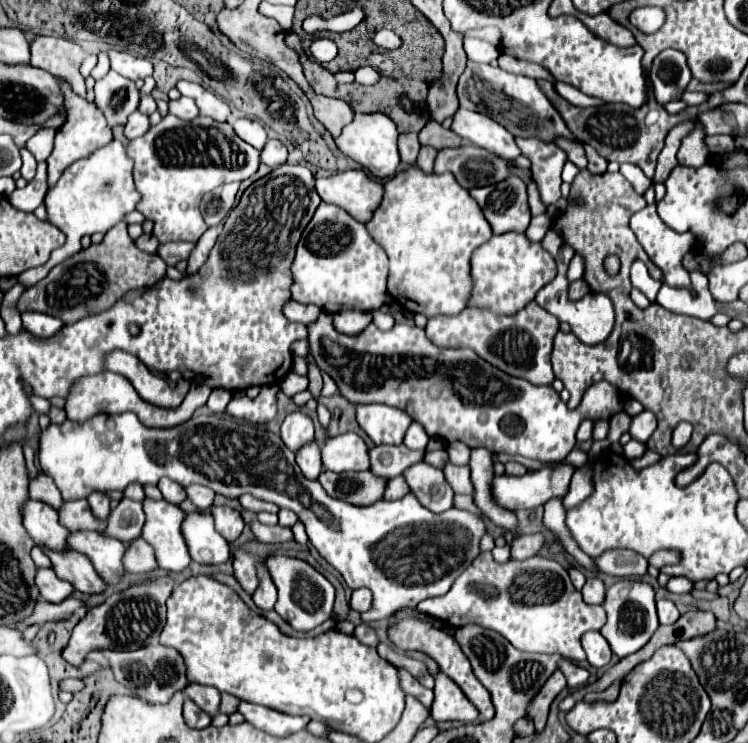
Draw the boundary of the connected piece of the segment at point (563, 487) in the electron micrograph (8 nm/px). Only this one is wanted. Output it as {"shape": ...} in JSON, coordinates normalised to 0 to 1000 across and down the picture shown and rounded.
{"shape":[[[758,623],[729,626],[697,642],[670,639],[659,645],[659,672],[683,688],[715,685],[739,669],[755,669],[769,629]]]}

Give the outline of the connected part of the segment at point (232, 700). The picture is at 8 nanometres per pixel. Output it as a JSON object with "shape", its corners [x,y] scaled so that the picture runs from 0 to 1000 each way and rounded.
{"shape":[[[295,933],[295,960],[309,962],[309,960],[317,957],[317,949],[320,949],[320,941],[317,938],[303,935],[303,933]]]}

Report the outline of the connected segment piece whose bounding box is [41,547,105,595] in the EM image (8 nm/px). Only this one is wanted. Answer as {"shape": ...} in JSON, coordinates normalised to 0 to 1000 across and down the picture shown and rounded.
{"shape":[[[55,736],[55,739],[57,739],[60,747],[68,752],[68,766],[76,771],[76,777],[98,785],[98,790],[100,790],[103,795],[111,795],[111,798],[119,798],[119,801],[140,795],[140,785],[138,785],[135,777],[127,771],[124,760],[119,758],[119,752],[116,752],[114,747],[108,747],[108,744],[98,742],[98,739],[95,739],[92,744],[71,744],[71,739],[60,739],[60,736]]]}

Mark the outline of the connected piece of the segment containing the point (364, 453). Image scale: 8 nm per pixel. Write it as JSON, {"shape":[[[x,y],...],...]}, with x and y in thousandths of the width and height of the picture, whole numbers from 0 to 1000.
{"shape":[[[456,583],[434,594],[429,604],[432,629],[440,634],[488,634],[493,631],[493,602],[477,583]]]}

